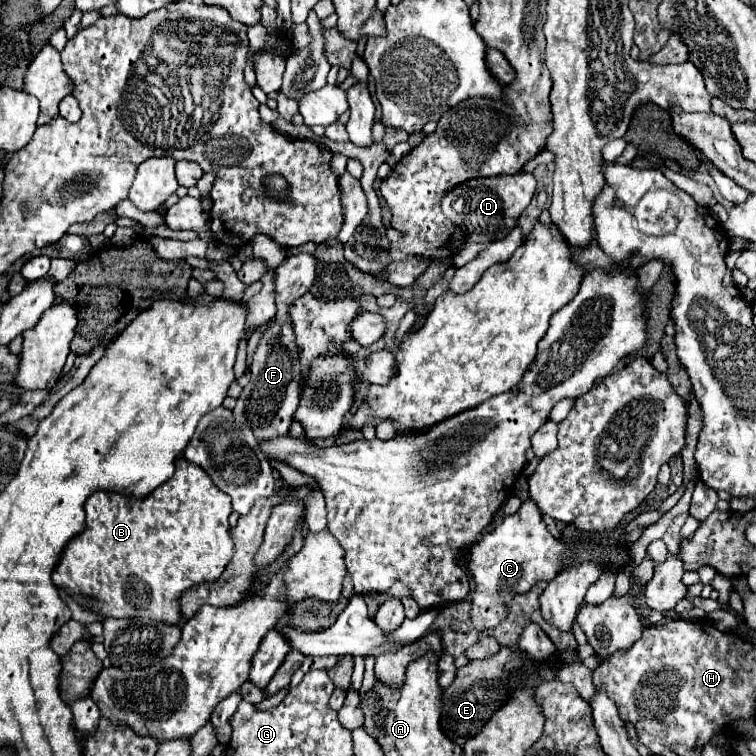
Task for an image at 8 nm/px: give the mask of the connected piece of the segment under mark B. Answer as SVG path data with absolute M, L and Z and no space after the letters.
M179 458L179 460L175 462L175 474L171 476L171 480L163 482L163 484L161 484L159 488L155 488L147 498L143 498L143 500L133 498L133 500L131 500L131 496L125 496L125 494L95 492L95 494L87 500L85 512L87 512L87 528L85 528L85 532L81 532L79 536L75 536L75 538L67 544L67 548L65 548L65 552L63 552L63 556L61 556L59 564L57 564L57 568L55 568L55 572L53 572L53 582L55 582L59 588L63 588L65 594L71 596L71 598L83 596L83 598L87 598L87 600L93 600L91 604L87 604L85 610L93 610L93 612L101 614L103 618L147 618L147 620L159 620L159 622L163 622L163 624L179 624L179 622L183 620L181 608L179 608L179 598L181 598L181 594L183 594L187 588L195 586L195 584L201 584L201 582L215 582L215 580L223 574L227 562L229 562L231 556L233 556L233 540L231 540L231 536L229 536L229 522L227 522L227 518L229 518L229 514L231 514L231 498L229 498L225 492L221 492L219 488L215 488L215 484L213 484L211 478L207 476L207 472L203 472L203 468L199 468L199 466L191 464L191 462L187 462L185 458Z

